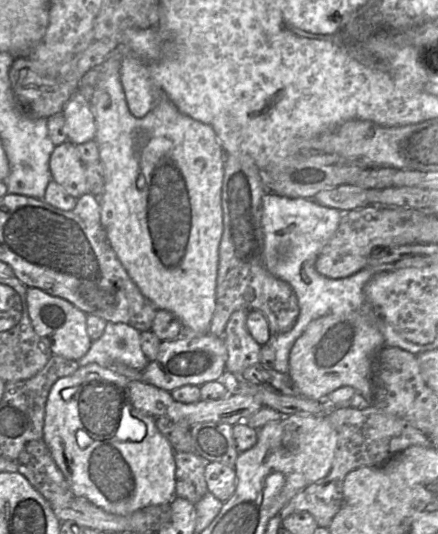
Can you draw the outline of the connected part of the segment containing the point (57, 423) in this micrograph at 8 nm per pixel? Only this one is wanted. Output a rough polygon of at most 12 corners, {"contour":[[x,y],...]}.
{"contour":[[96,363],[57,379],[42,438],[75,497],[175,497],[175,451]]}

